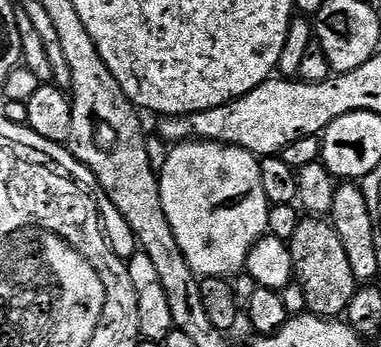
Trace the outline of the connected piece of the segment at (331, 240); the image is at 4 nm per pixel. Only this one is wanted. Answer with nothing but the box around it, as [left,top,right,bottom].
[287,216,358,320]

